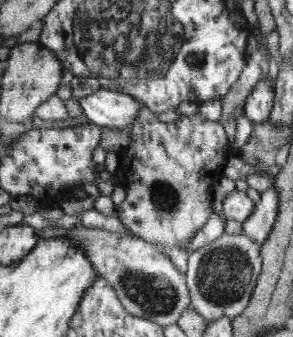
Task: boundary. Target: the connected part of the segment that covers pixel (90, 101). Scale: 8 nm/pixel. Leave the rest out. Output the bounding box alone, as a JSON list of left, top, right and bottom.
[78,88,142,127]

